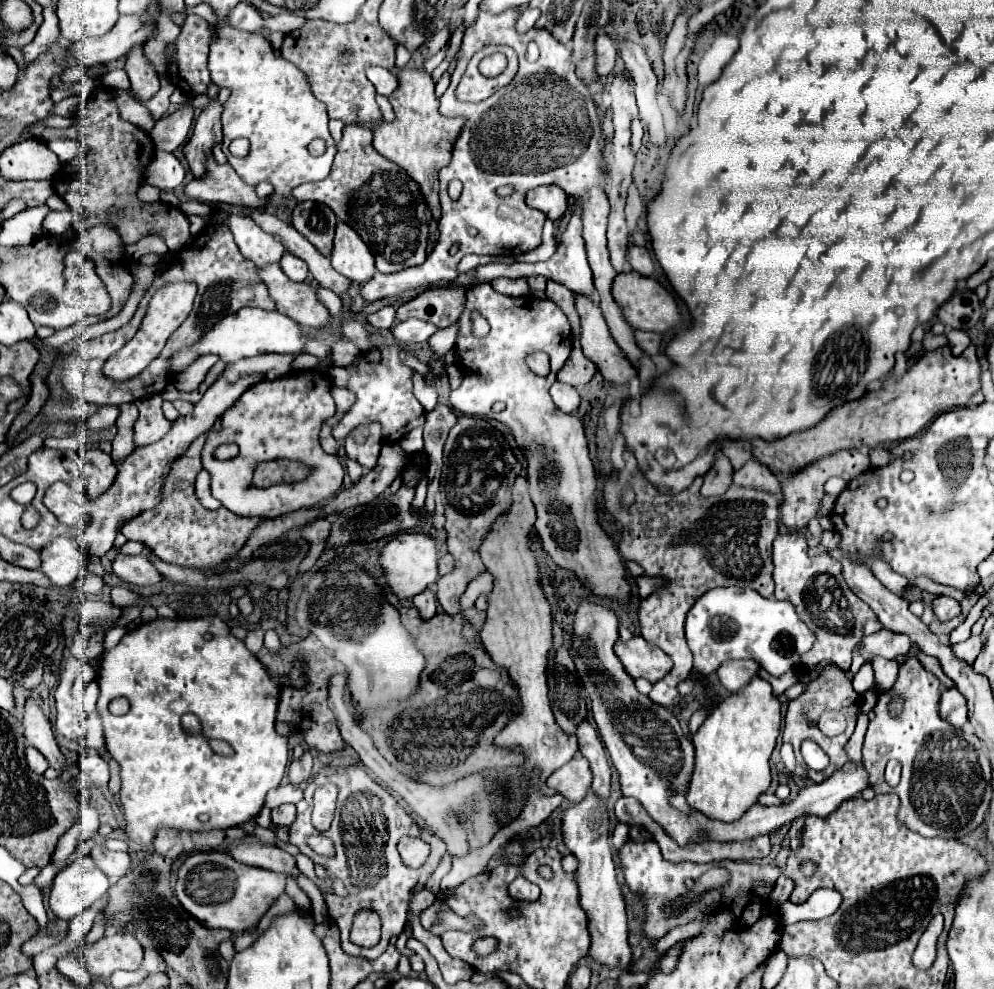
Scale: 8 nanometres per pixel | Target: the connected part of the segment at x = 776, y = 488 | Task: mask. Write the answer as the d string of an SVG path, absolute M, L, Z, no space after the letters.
M749 459L749 463L745 463L739 471L735 471L733 483L741 485L741 487L751 487L751 489L761 489L761 491L773 493L779 501L783 499L779 479L757 459Z

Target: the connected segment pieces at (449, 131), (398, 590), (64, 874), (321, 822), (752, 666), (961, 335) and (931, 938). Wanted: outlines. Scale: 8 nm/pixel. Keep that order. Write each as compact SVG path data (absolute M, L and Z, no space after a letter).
M423 65L419 67L403 67L397 73L397 89L389 95L389 101L395 111L395 121L387 125L373 127L373 147L387 157L389 161L397 163L405 169L419 185L427 199L427 205L433 211L433 217L439 219L439 181L437 173L441 167L451 163L453 145L465 127L463 117L443 117L439 113L439 99L435 95L435 81L433 75L425 71Z
M401 533L397 539L389 541L381 549L379 565L383 569L387 569L389 585L393 587L393 591L395 591L395 595L399 599L411 599L417 593L423 593L425 589L435 585L437 579L441 577L439 575L437 543L435 543L435 539L431 535L425 535L425 533Z
M83 855L63 871L57 873L51 887L49 905L59 919L73 919L97 899L101 899L109 889L109 879L93 863L91 855Z
M325 783L317 787L313 797L313 825L319 832L325 832L333 821L337 805L337 785Z
M727 661L717 669L717 677L727 691L739 691L757 675L757 669L755 661Z
M947 329L947 331L945 331L945 337L947 337L949 347L951 347L951 351L953 351L955 355L961 355L961 353L967 349L967 345L969 345L969 335L967 335L965 331Z
M937 913L933 917L933 921L929 923L927 931L921 935L919 945L913 953L913 965L917 965L917 969L931 969L931 965L935 961L935 943L937 943L937 937L941 935L941 931L943 931L943 915Z

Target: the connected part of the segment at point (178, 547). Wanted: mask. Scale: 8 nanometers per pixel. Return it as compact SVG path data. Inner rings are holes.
M207 433L197 437L189 449L173 461L169 477L161 489L161 503L151 511L139 513L121 529L127 539L145 543L161 561L195 569L215 569L223 561L229 561L249 541L253 529L263 521L263 517L235 515L225 507L219 511L209 511L199 503L195 497L195 477L201 471L201 451L205 441Z

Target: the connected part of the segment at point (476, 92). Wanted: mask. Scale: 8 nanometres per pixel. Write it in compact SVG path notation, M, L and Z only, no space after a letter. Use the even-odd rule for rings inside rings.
M505 45L485 47L485 49L481 49L481 51L469 61L469 67L467 67L467 71L465 71L465 75L463 75L463 79L461 79L461 83L459 83L457 91L455 91L455 95L457 95L459 101L479 103L479 101L491 97L497 89L505 87L505 85L515 77L515 73L517 73L517 53L515 53L512 48L508 46L505 47ZM491 53L503 53L503 55L507 57L507 61L509 61L507 69L505 69L501 75L493 77L493 79L481 75L479 69L477 69L479 61L481 61L483 57L491 55Z

